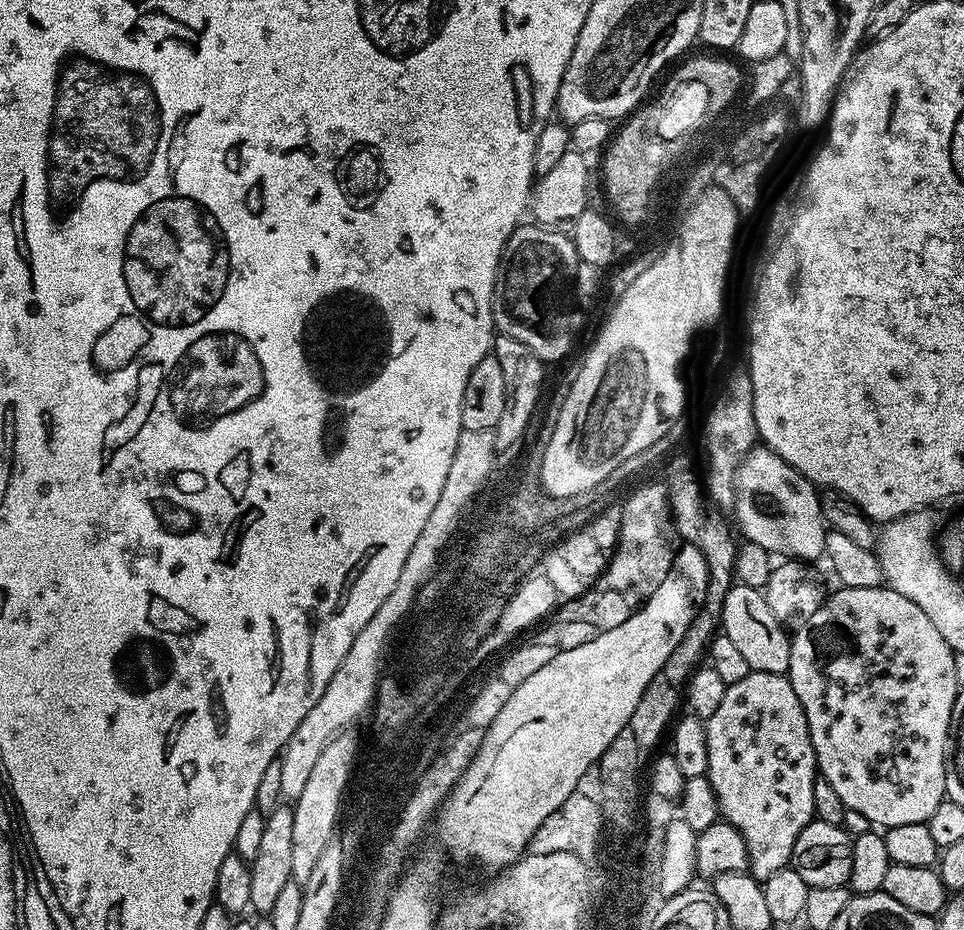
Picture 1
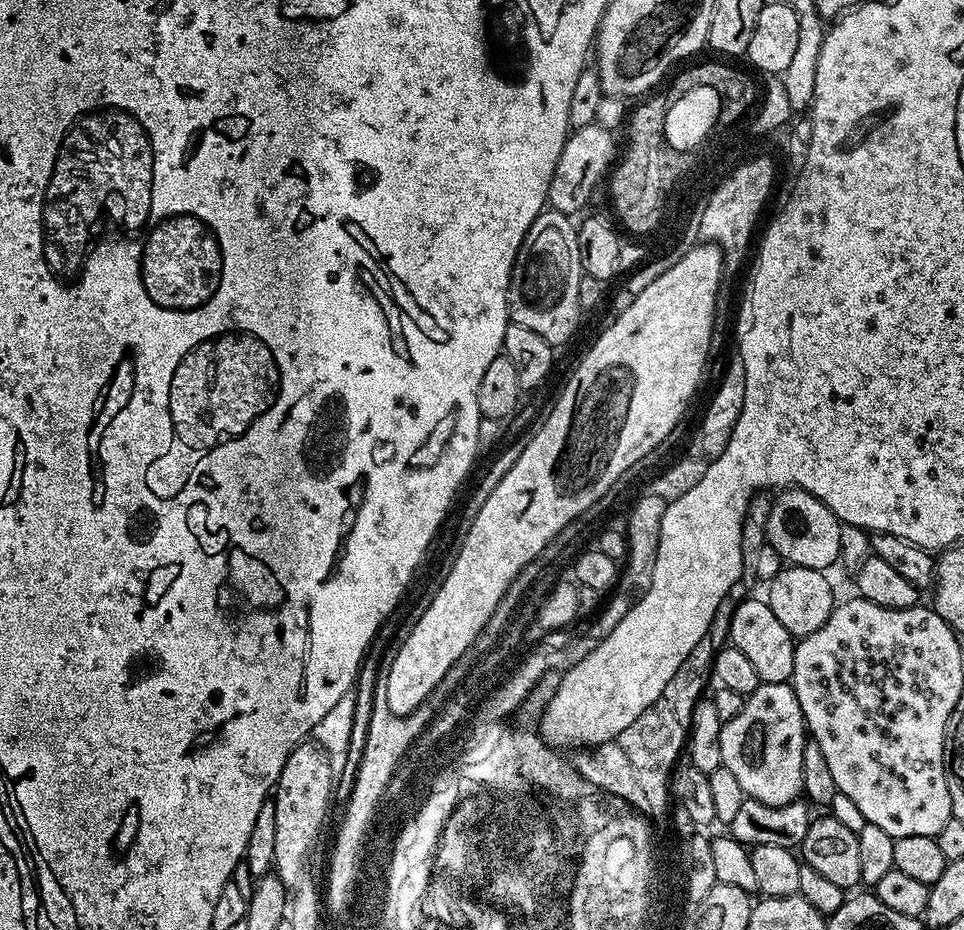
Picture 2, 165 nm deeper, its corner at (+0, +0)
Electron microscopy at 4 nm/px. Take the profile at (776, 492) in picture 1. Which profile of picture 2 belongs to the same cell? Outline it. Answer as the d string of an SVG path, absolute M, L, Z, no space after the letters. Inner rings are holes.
M786 488L768 508L768 544L781 561L797 568L828 570L840 560L839 530L841 521L818 499L801 488Z

